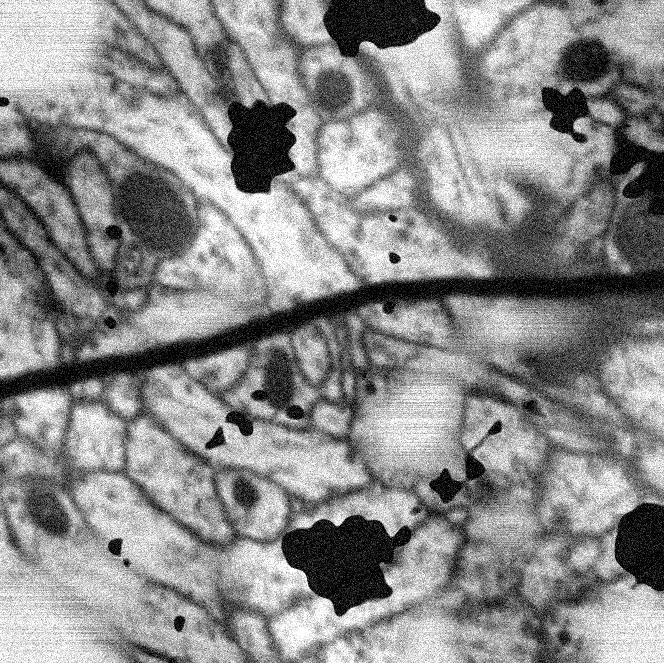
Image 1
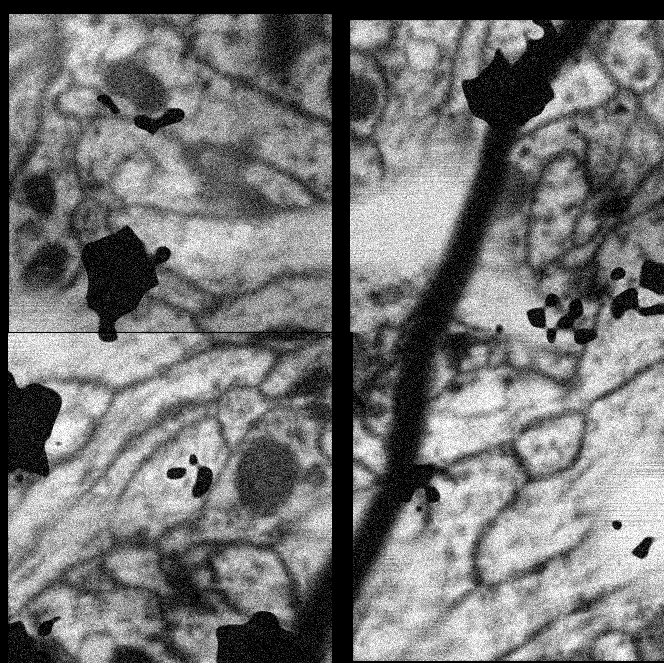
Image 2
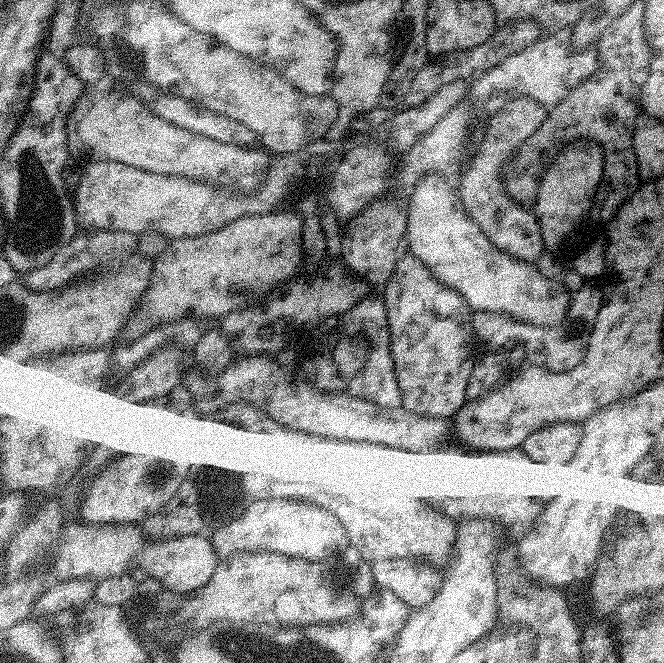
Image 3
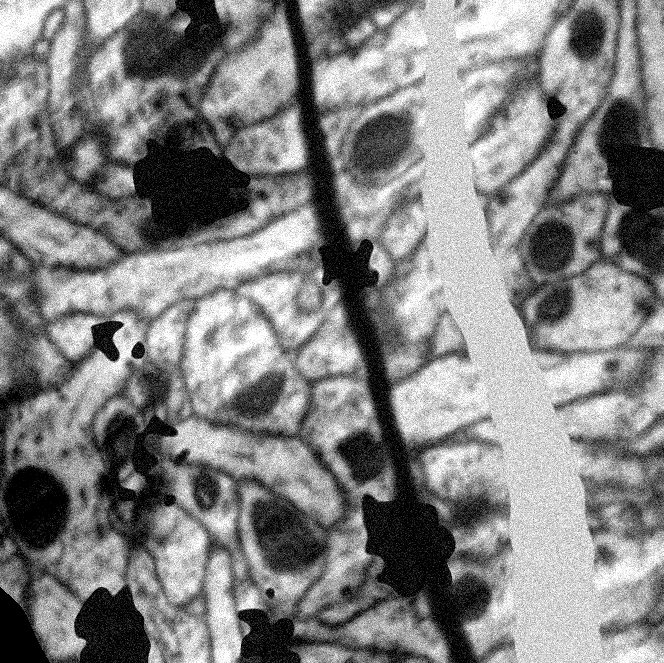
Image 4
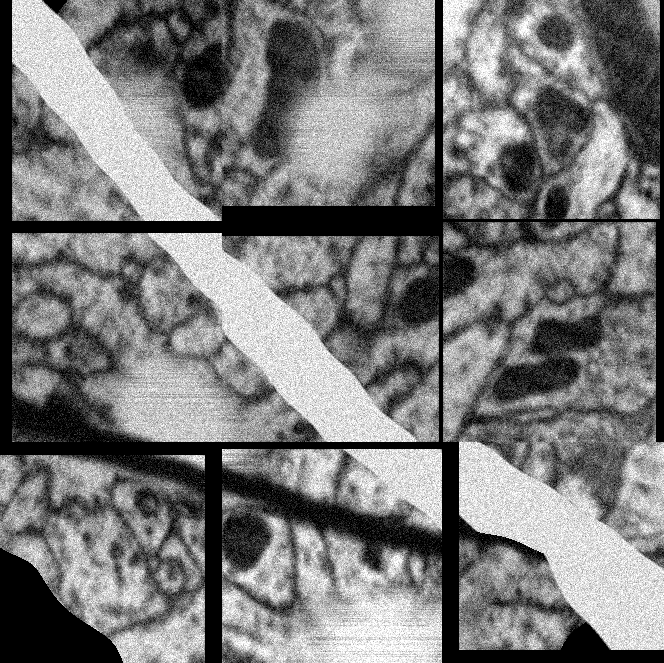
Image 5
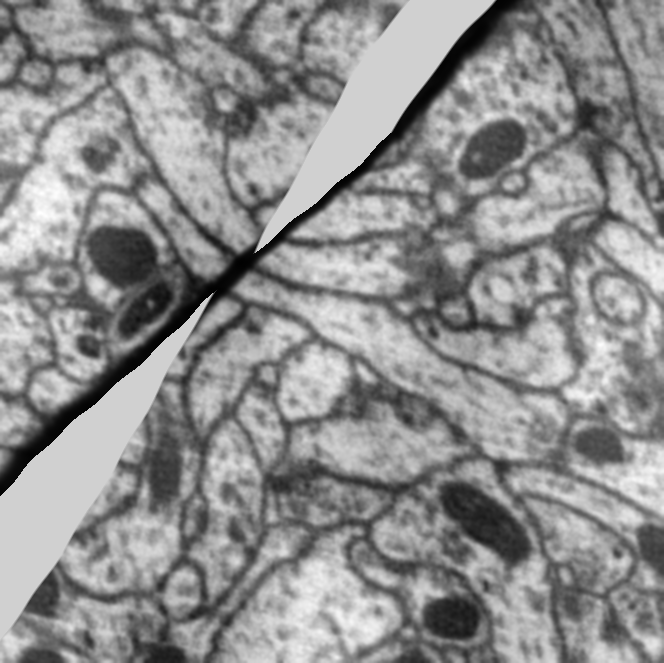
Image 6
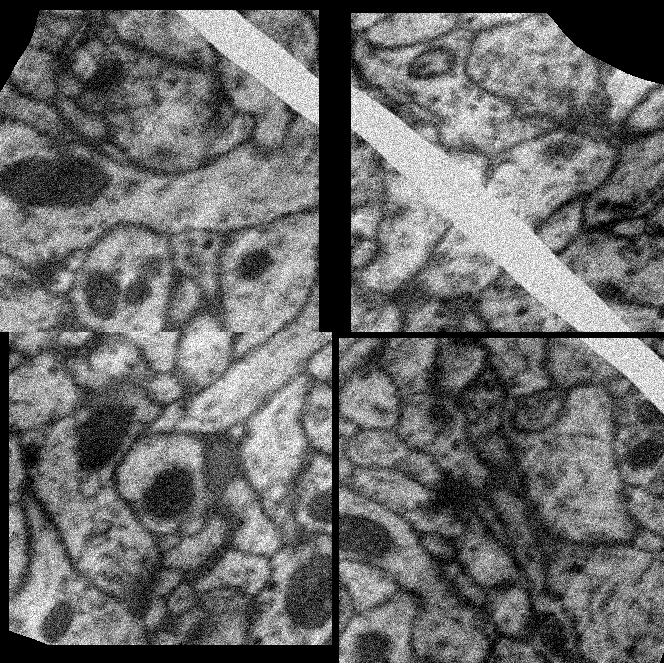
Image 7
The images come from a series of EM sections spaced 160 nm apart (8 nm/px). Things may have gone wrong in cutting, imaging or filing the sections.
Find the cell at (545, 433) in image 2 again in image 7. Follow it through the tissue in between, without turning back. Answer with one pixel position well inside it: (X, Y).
(369, 585)

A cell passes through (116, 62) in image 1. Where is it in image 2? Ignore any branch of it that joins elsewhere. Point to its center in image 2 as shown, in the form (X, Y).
(628, 59)

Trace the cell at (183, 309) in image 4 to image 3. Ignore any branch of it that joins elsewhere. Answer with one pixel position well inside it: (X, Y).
(487, 372)

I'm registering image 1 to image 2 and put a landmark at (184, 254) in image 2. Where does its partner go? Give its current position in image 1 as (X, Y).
(505, 256)

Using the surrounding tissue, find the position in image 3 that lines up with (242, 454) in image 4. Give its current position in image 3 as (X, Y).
(455, 245)

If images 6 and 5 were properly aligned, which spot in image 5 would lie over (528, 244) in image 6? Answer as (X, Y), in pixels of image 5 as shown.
(531, 242)

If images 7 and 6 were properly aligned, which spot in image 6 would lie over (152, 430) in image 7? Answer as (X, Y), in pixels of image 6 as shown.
(170, 211)

